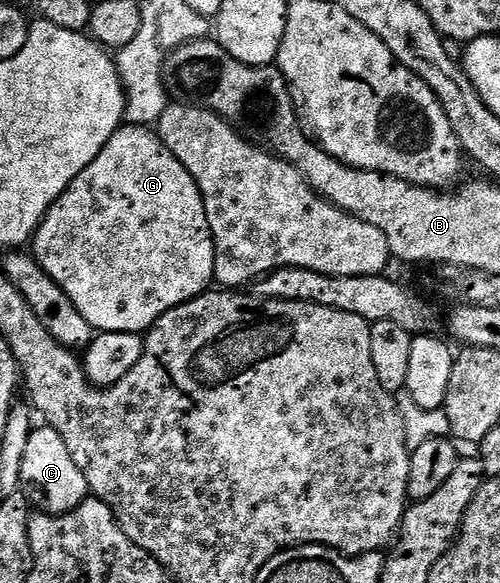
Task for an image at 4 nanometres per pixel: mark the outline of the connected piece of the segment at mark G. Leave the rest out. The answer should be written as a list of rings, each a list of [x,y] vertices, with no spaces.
[[[126,123],[114,132],[112,139],[108,139],[108,143],[100,151],[100,155],[96,155],[96,159],[92,159],[92,163],[88,163],[88,167],[84,167],[84,171],[80,171],[80,175],[76,175],[76,179],[72,179],[72,183],[58,196],[56,203],[52,203],[52,207],[38,224],[38,230],[34,232],[33,245],[32,255],[40,263],[40,267],[44,267],[44,271],[48,275],[52,275],[52,279],[56,279],[56,283],[60,283],[60,287],[66,292],[68,299],[72,299],[72,303],[76,303],[76,311],[80,311],[80,315],[84,315],[84,319],[88,319],[90,326],[98,333],[128,331],[129,333],[145,334],[154,328],[155,323],[165,313],[188,303],[194,297],[199,297],[201,293],[207,292],[214,281],[214,236],[208,223],[204,199],[200,195],[192,175],[188,175],[188,171],[180,163],[180,159],[176,159],[176,155],[172,155],[172,151],[168,151],[168,147],[160,140],[153,128],[144,125]]]

